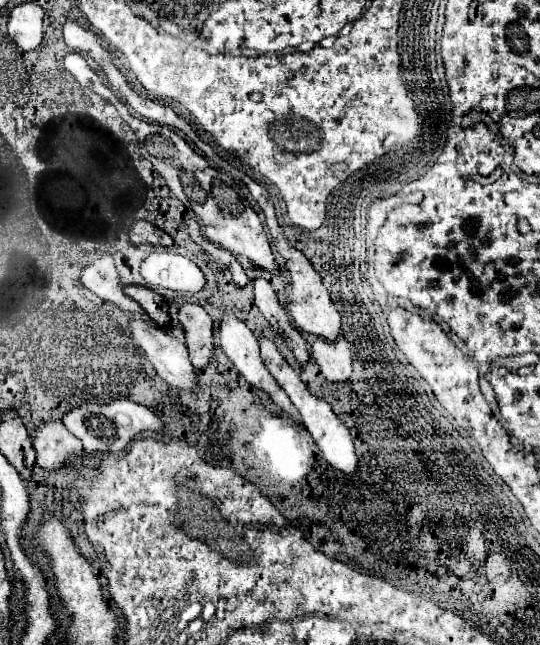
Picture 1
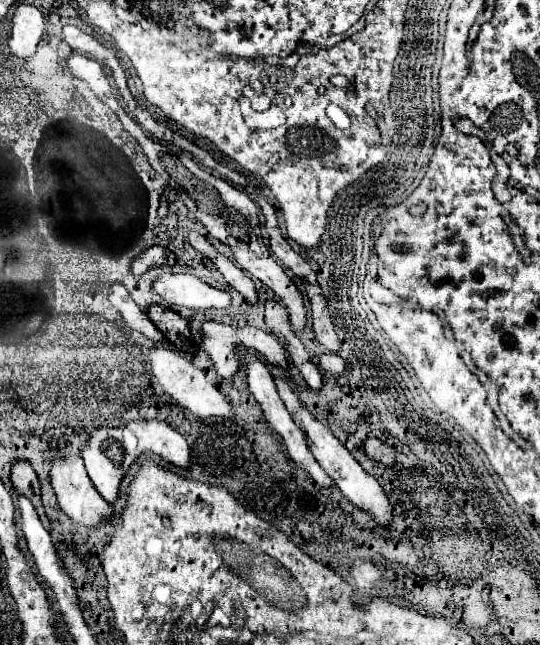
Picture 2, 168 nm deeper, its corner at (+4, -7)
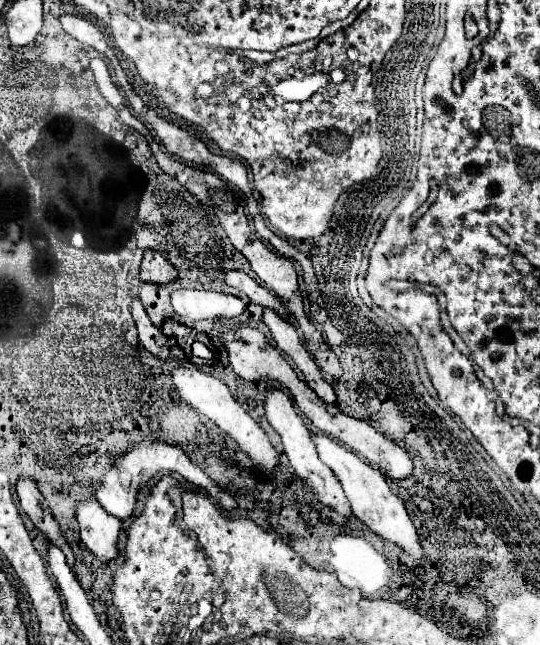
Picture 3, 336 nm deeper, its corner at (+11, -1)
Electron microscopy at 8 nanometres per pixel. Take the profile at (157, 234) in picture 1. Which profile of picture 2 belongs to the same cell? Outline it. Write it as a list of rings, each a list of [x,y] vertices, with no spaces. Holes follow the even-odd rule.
[[[154,245],[154,247],[150,247],[150,249],[144,251],[144,253],[140,253],[140,255],[134,259],[134,263],[132,263],[132,273],[134,273],[136,277],[140,277],[142,273],[146,273],[146,271],[152,269],[152,267],[168,267],[168,265],[172,265],[172,263],[176,263],[176,257],[174,257],[174,255],[168,257],[164,247]]]

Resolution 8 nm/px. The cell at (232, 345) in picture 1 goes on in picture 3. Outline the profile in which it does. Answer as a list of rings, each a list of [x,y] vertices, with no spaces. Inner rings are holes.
[[[267,389],[265,391],[265,415],[267,415],[269,425],[281,435],[283,451],[289,457],[289,463],[295,469],[295,473],[315,491],[315,495],[321,499],[321,503],[333,507],[341,515],[351,515],[351,507],[349,507],[349,501],[345,499],[341,483],[337,481],[337,477],[333,475],[333,471],[325,463],[319,461],[317,451],[313,447],[313,441],[309,437],[309,429],[303,423],[301,415],[293,409],[293,401],[283,391],[279,391],[279,389]]]

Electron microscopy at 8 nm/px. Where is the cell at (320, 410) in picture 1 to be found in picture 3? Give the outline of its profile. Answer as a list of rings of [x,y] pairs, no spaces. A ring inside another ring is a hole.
[[[311,433],[311,439],[317,447],[319,459],[337,475],[339,483],[343,485],[343,491],[351,503],[351,511],[357,519],[361,519],[371,531],[375,531],[377,535],[385,537],[387,541],[399,545],[401,549],[405,549],[407,553],[411,553],[415,559],[423,557],[421,545],[419,545],[419,537],[415,533],[415,527],[405,511],[403,501],[389,489],[385,475],[381,475],[379,469],[367,465],[361,457],[357,457],[353,451],[341,447],[339,443],[335,443],[331,437],[323,435],[323,433]]]

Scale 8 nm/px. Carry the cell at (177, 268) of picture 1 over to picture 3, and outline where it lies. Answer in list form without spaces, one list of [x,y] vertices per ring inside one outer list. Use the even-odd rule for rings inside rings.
[[[177,289],[173,291],[171,303],[177,315],[183,315],[195,321],[237,317],[245,309],[245,303],[235,295],[203,291],[203,289]]]

